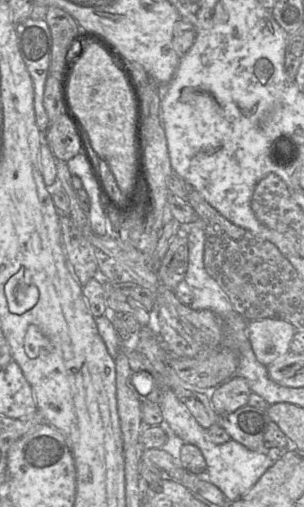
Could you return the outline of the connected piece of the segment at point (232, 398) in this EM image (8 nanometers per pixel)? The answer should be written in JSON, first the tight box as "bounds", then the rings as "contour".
{"bounds":[209,374,251,413],"contour":[[[235,374],[213,389],[209,395],[211,405],[217,413],[231,413],[248,405],[251,393],[247,381]]]}

